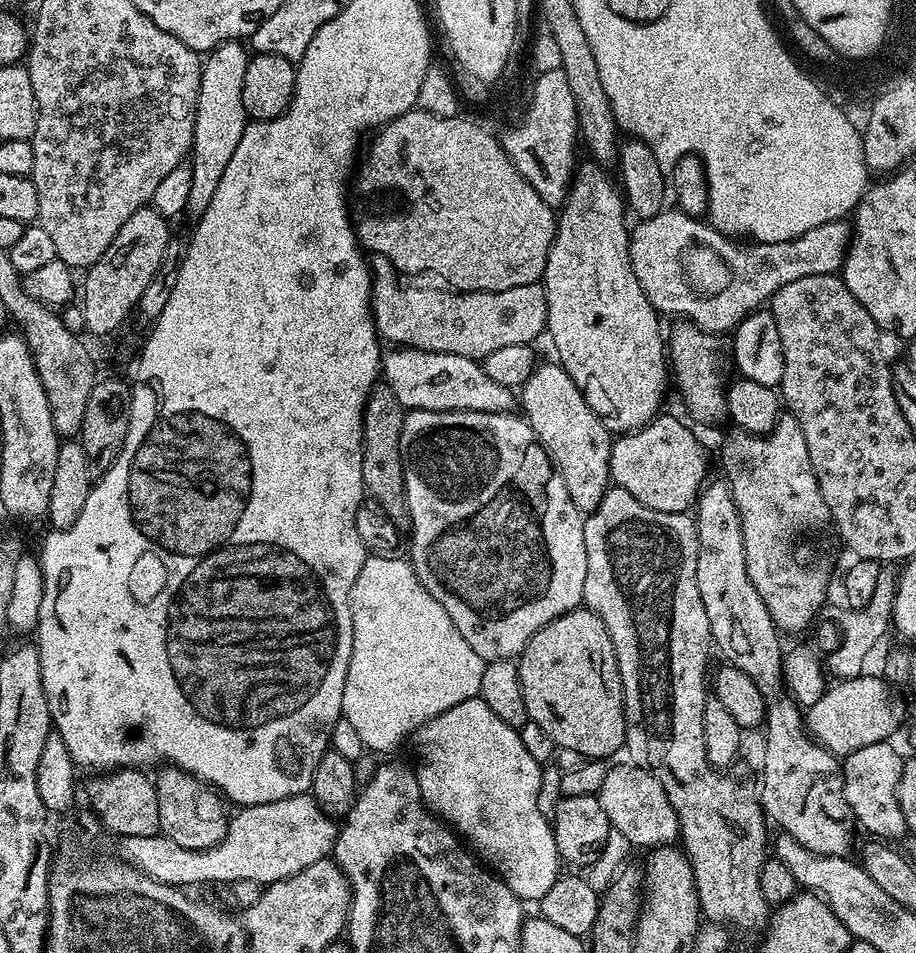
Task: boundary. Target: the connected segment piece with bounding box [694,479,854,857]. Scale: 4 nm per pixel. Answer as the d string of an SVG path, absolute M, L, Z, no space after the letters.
M715 479L700 493L700 499L697 500L694 505L694 519L696 529L698 530L698 594L702 594L702 606L706 606L706 618L710 618L713 645L718 647L719 652L721 650L724 654L723 659L727 661L727 663L733 664L738 670L742 670L742 674L750 674L754 686L758 686L758 690L762 690L762 694L764 695L764 706L766 709L766 727L763 729L763 732L765 731L764 784L762 780L758 788L760 805L764 807L765 817L767 817L775 827L777 824L777 826L780 827L779 831L783 833L783 835L794 838L799 844L806 846L806 850L810 850L815 856L847 857L849 853L851 853L848 851L852 848L852 828L854 829L854 821L852 819L852 811L850 810L850 802L846 802L846 794L844 793L844 769L836 755L832 752L827 752L821 744L817 744L816 741L808 735L805 713L802 711L800 705L788 695L788 689L784 687L784 657L782 655L782 647L780 648L781 633L778 631L775 622L770 618L770 610L766 610L766 602L762 602L762 594L758 594L754 582L750 582L750 574L746 574L746 550L742 546L742 518L738 514L738 506L732 497L732 489L728 487L723 479L714 480Z

